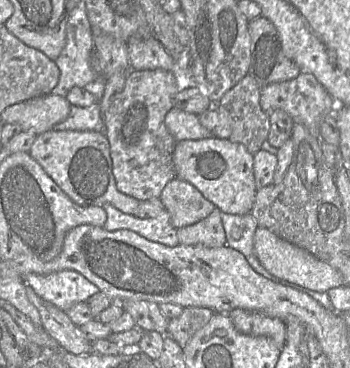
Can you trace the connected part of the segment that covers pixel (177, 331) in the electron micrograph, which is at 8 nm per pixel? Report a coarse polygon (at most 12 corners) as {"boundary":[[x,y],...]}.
{"boundary":[[184,308],[166,336],[184,347],[210,321],[209,308]]}

